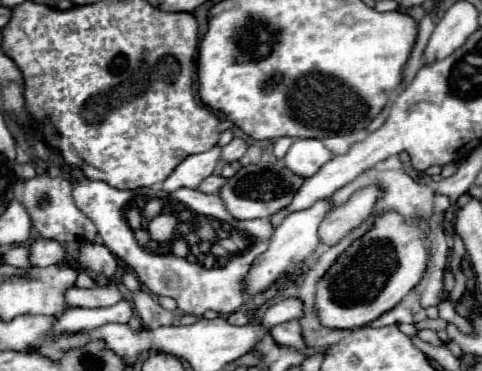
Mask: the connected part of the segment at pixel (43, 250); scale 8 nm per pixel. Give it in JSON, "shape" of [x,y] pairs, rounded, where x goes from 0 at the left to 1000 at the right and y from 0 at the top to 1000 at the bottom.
{"shape":[[[75,644],[71,655],[58,660],[58,698],[75,720],[129,709],[129,704],[137,704],[137,671],[120,650]]]}

